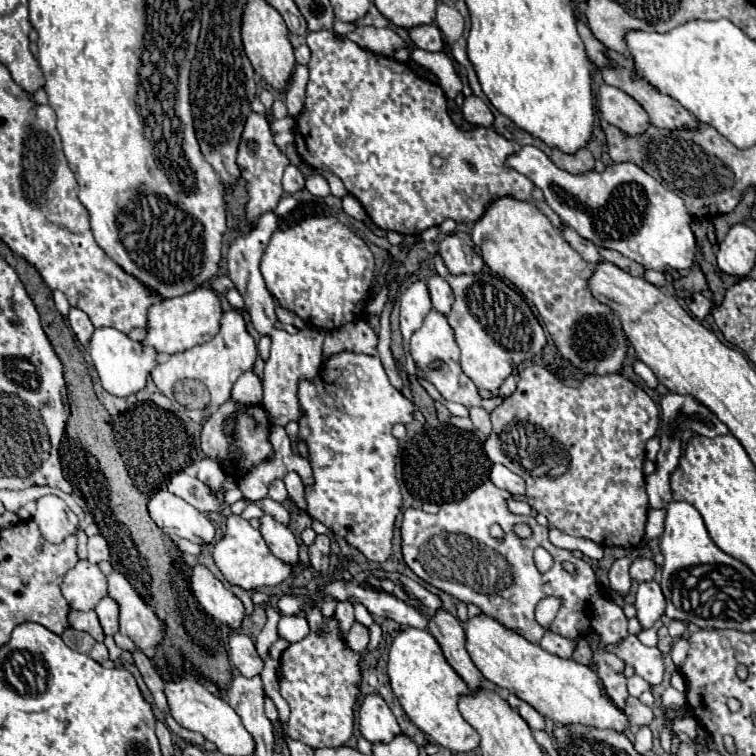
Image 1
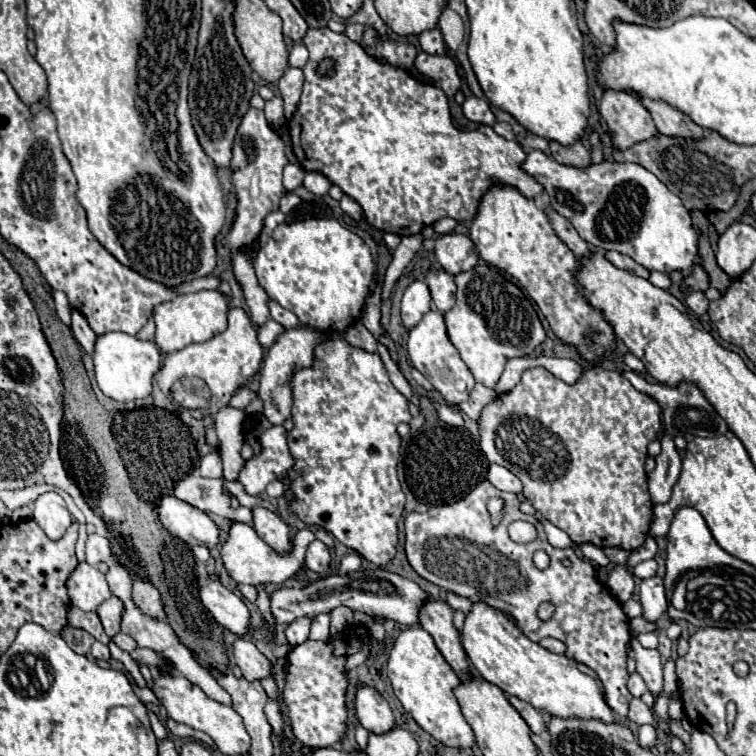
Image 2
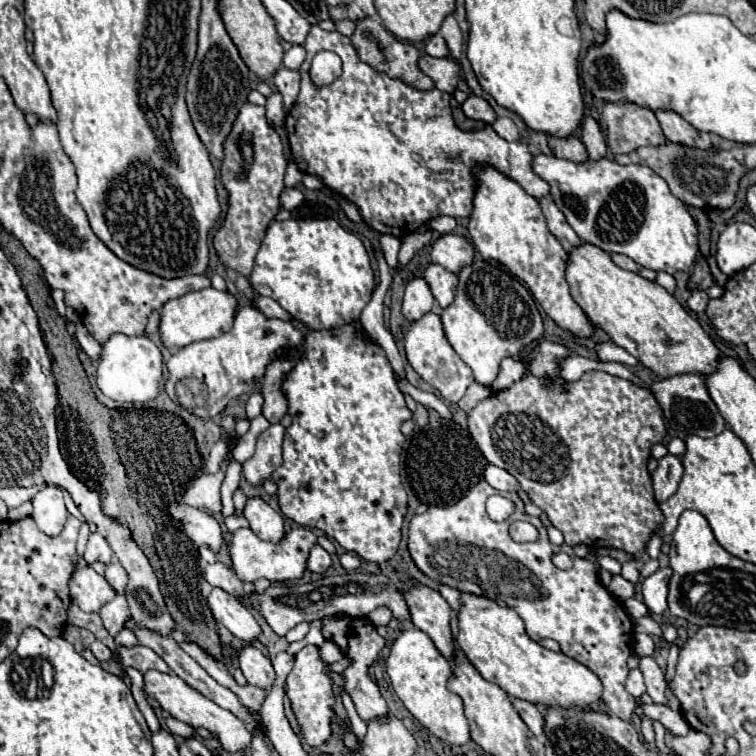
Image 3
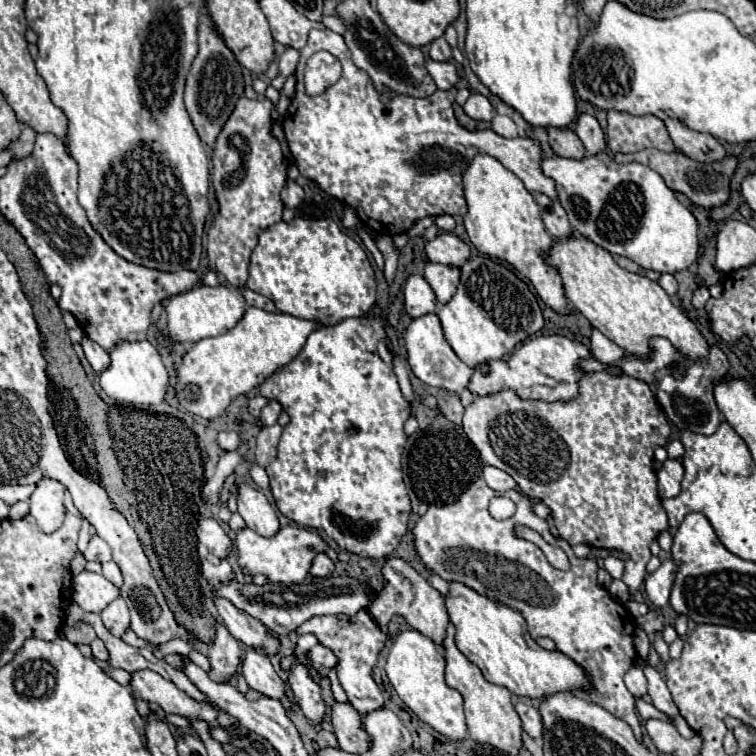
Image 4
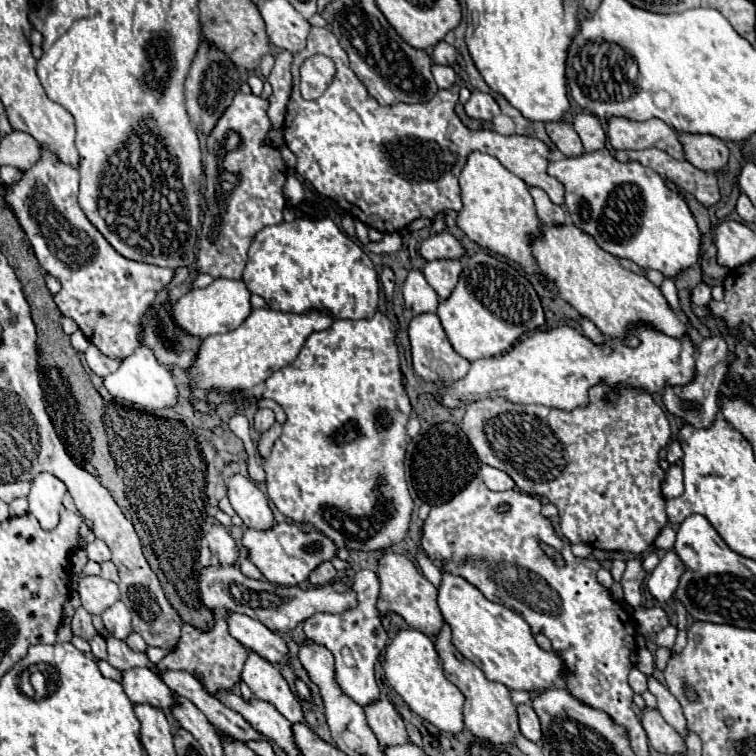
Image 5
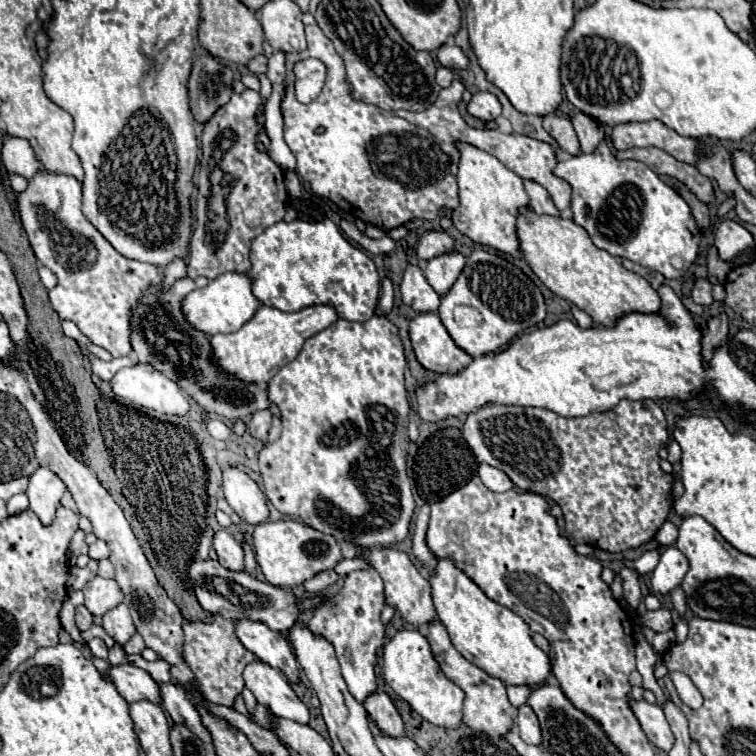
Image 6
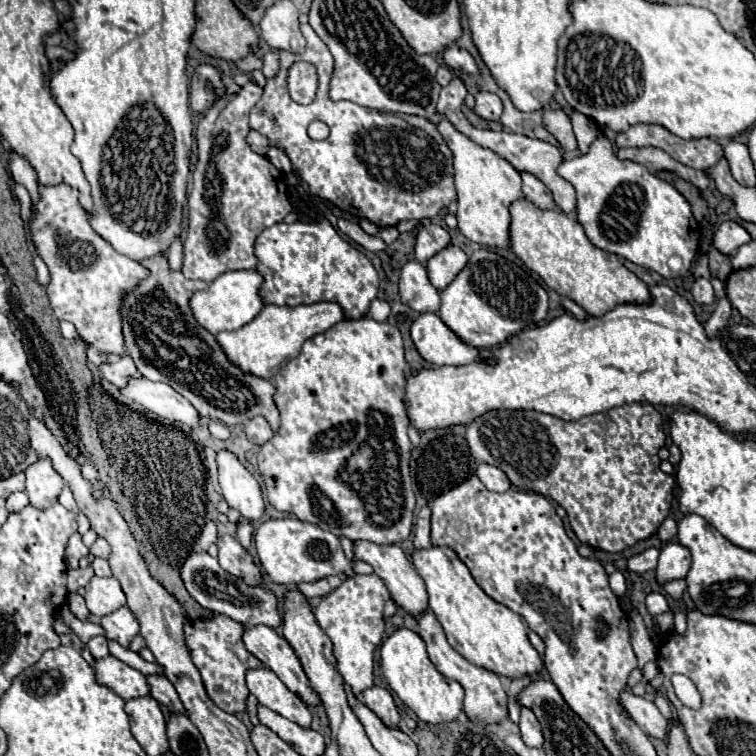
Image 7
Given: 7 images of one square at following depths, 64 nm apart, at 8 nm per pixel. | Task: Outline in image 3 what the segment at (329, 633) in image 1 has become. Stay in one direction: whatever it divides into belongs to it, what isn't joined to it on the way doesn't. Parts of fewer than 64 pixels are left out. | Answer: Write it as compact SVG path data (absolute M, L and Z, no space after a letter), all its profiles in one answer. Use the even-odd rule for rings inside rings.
M304 646L296 656L294 656L294 666L292 672L288 674L288 690L286 690L296 722L302 730L302 736L306 740L306 744L318 748L324 742L330 740L332 736L332 718L334 718L334 702L336 702L336 694L334 694L334 680L332 680L332 672L330 672L330 664L326 664L318 652L318 646Z

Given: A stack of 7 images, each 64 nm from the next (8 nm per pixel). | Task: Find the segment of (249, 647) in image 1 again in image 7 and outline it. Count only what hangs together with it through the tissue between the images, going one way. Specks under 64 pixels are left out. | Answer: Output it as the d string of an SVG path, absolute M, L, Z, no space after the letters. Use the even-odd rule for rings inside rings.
M252 668L246 672L246 686L250 694L258 698L258 702L276 714L300 724L302 728L310 728L312 716L306 704L298 694L290 692L284 682L270 668Z

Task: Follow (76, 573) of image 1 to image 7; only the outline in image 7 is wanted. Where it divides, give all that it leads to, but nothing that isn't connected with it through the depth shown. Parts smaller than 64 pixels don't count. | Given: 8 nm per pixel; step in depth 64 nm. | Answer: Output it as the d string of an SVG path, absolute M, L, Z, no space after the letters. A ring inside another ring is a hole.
M94 576L86 584L84 600L86 600L88 610L96 616L106 616L126 604L126 596L114 576L110 576L110 578Z

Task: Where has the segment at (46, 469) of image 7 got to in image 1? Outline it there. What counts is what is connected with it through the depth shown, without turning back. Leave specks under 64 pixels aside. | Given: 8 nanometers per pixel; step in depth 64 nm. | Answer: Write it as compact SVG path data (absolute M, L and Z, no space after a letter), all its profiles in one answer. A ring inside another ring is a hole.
M42 496L38 500L34 522L40 526L42 536L52 544L58 544L66 536L78 532L76 514L58 496Z

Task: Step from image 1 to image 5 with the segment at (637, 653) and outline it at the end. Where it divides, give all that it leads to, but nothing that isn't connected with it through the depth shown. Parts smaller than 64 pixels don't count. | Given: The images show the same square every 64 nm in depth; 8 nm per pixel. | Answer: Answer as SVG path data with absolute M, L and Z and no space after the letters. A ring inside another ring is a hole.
M648 676L648 690L656 696L656 708L662 714L662 718L680 734L684 736L686 732L686 718L682 714L682 706L678 704L678 700L670 694L670 690L658 682L654 676Z

